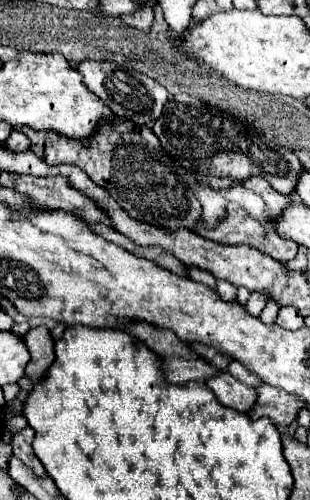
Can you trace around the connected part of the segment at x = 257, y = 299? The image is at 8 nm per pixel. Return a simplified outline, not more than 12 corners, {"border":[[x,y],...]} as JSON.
{"border":[[252,292],[246,310],[258,316],[268,300],[260,292]]}

